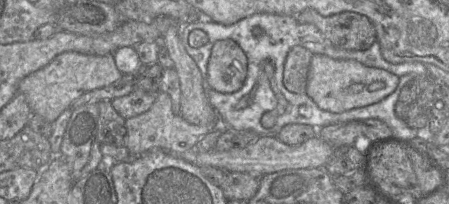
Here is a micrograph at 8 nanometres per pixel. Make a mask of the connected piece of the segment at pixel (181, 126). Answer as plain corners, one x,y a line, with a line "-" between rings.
158,92
153,105
144,113
125,119
125,147
132,156
141,156
152,149
162,149
171,154
181,155
195,149
197,142
204,135
221,128
220,121
207,125
193,125
173,111
169,94

